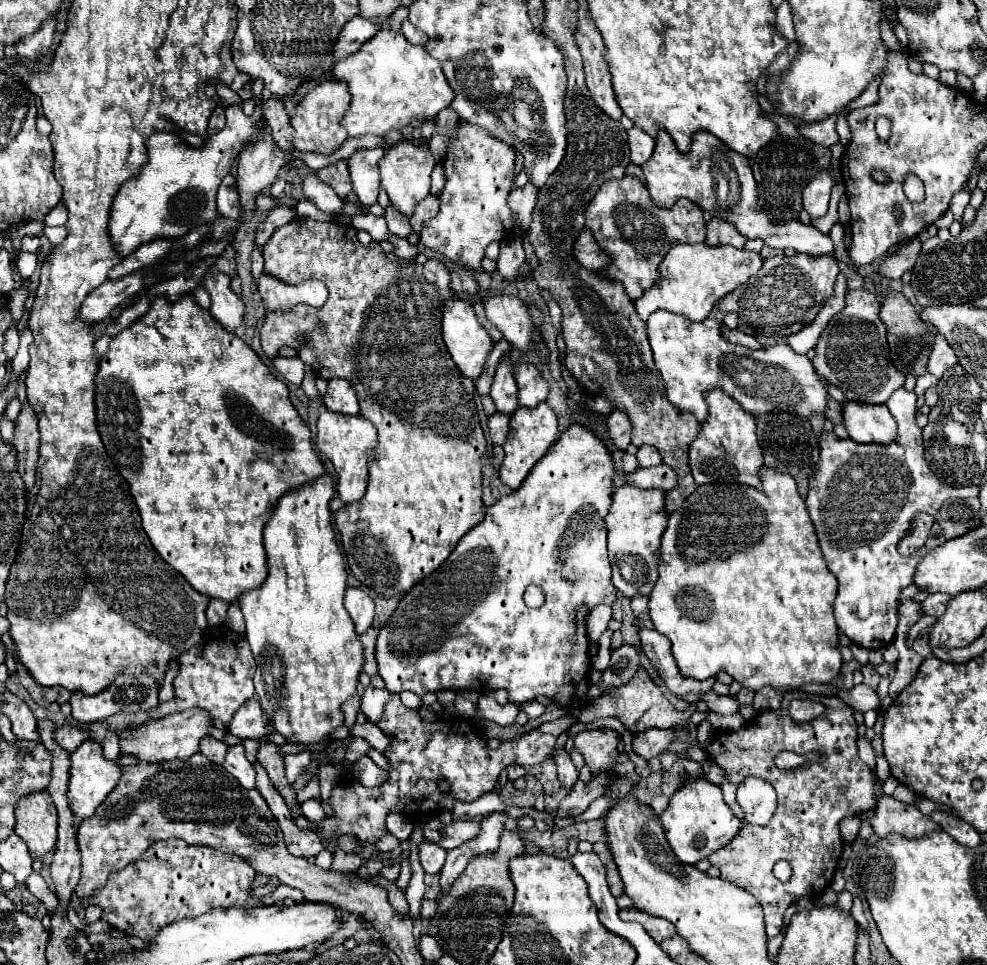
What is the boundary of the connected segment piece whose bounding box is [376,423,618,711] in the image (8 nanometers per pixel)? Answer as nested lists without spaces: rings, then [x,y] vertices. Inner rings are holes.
[[[572,423],[566,431],[562,431],[560,439],[552,445],[552,451],[548,451],[548,455],[544,455],[544,459],[540,459],[540,463],[536,463],[536,467],[530,471],[528,479],[524,479],[522,487],[518,491],[498,499],[492,507],[488,507],[486,517],[460,539],[460,543],[450,553],[450,557],[430,577],[420,581],[416,587],[412,587],[412,591],[408,591],[402,597],[398,609],[394,611],[394,615],[390,617],[386,627],[380,631],[378,641],[376,641],[378,675],[384,679],[386,689],[390,693],[412,691],[418,697],[422,697],[426,693],[438,693],[444,689],[474,691],[478,695],[486,695],[496,689],[506,689],[510,703],[516,703],[516,705],[522,705],[526,701],[534,701],[540,695],[552,699],[558,707],[562,707],[566,711],[578,711],[578,709],[590,705],[588,673],[592,671],[592,661],[590,661],[590,653],[588,653],[590,641],[588,641],[588,633],[586,633],[586,617],[600,603],[606,603],[612,607],[616,603],[616,593],[618,593],[610,581],[610,561],[608,561],[608,551],[606,551],[608,529],[604,523],[604,517],[608,515],[608,509],[612,505],[612,489],[614,489],[612,453],[608,451],[604,441],[590,427],[584,427],[580,423]],[[528,585],[536,585],[542,589],[542,593],[544,593],[542,607],[538,607],[538,609],[526,607],[522,595]]]

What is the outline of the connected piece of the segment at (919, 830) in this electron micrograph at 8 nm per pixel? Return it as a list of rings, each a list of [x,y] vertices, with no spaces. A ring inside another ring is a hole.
[[[888,795],[880,797],[876,805],[876,815],[868,821],[872,823],[878,837],[888,837],[896,833],[908,839],[918,839],[940,829],[938,823],[934,823],[930,817],[924,817],[914,805],[900,803]]]

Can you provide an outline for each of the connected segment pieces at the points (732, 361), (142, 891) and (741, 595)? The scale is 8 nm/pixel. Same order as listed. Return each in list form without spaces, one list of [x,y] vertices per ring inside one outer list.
[[[656,311],[646,321],[646,327],[648,327],[648,339],[649,343],[652,343],[656,367],[666,385],[668,401],[678,411],[692,413],[700,423],[704,423],[708,419],[708,405],[704,401],[704,393],[712,391],[712,389],[722,389],[726,395],[736,399],[742,405],[742,409],[750,415],[768,415],[768,413],[786,411],[786,413],[796,413],[802,419],[810,419],[814,413],[818,413],[826,419],[828,399],[830,399],[828,385],[816,375],[812,361],[806,355],[794,353],[786,343],[778,343],[778,345],[764,347],[764,349],[750,349],[750,347],[734,345],[720,335],[718,319],[706,317],[700,323],[692,323],[684,317],[668,313],[668,311]]]
[[[160,841],[152,843],[138,861],[112,875],[102,891],[96,891],[92,899],[84,899],[82,905],[100,905],[102,919],[114,929],[150,941],[156,939],[162,927],[184,917],[198,917],[218,907],[262,905],[250,893],[254,877],[256,871],[236,855],[220,853],[206,845]]]
[[[768,467],[760,469],[760,479],[762,479],[762,491],[748,485],[726,485],[726,483],[700,485],[696,493],[692,493],[684,501],[684,507],[680,507],[680,511],[674,511],[670,515],[668,527],[662,535],[662,547],[660,547],[662,563],[658,565],[658,581],[650,593],[650,617],[654,629],[672,641],[672,655],[684,677],[708,679],[720,671],[726,671],[742,687],[752,689],[756,693],[764,687],[796,689],[808,683],[830,683],[840,675],[842,669],[842,655],[838,651],[838,627],[834,619],[834,599],[838,591],[838,579],[826,565],[806,503],[796,489],[796,481],[790,475],[780,475]]]

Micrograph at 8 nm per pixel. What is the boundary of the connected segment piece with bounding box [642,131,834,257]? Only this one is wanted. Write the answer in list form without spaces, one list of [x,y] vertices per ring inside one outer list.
[[[660,131],[656,137],[656,149],[652,157],[642,165],[642,171],[646,175],[650,197],[658,207],[668,209],[676,203],[676,199],[686,197],[710,215],[732,223],[736,231],[744,237],[762,239],[768,247],[790,247],[798,253],[806,253],[812,257],[834,255],[834,243],[830,235],[820,233],[812,225],[804,225],[801,221],[772,225],[768,215],[760,211],[756,199],[756,181],[752,179],[748,157],[732,151],[728,145],[724,145],[710,133],[696,133],[692,149],[688,153],[680,153],[674,145],[674,139],[666,135],[666,131]]]

